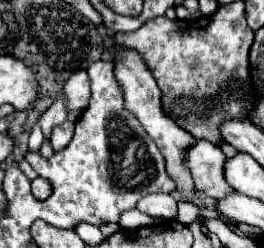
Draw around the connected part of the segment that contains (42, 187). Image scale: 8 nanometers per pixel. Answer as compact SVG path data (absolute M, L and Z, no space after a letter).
M38 176L36 180L32 180L32 194L34 194L38 200L46 200L46 198L52 194L52 186L46 184L46 180Z

